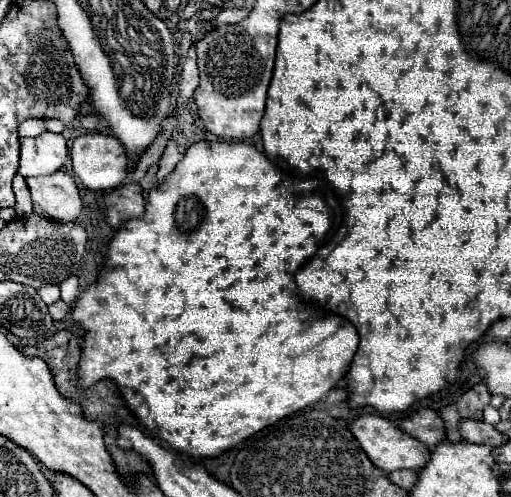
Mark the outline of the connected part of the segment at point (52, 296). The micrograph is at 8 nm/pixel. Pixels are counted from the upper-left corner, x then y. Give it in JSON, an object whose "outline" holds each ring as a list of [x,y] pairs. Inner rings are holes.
{"outline":[[[49,284],[49,286],[43,286],[39,288],[39,296],[45,304],[53,304],[59,300],[59,286],[57,284]]]}

